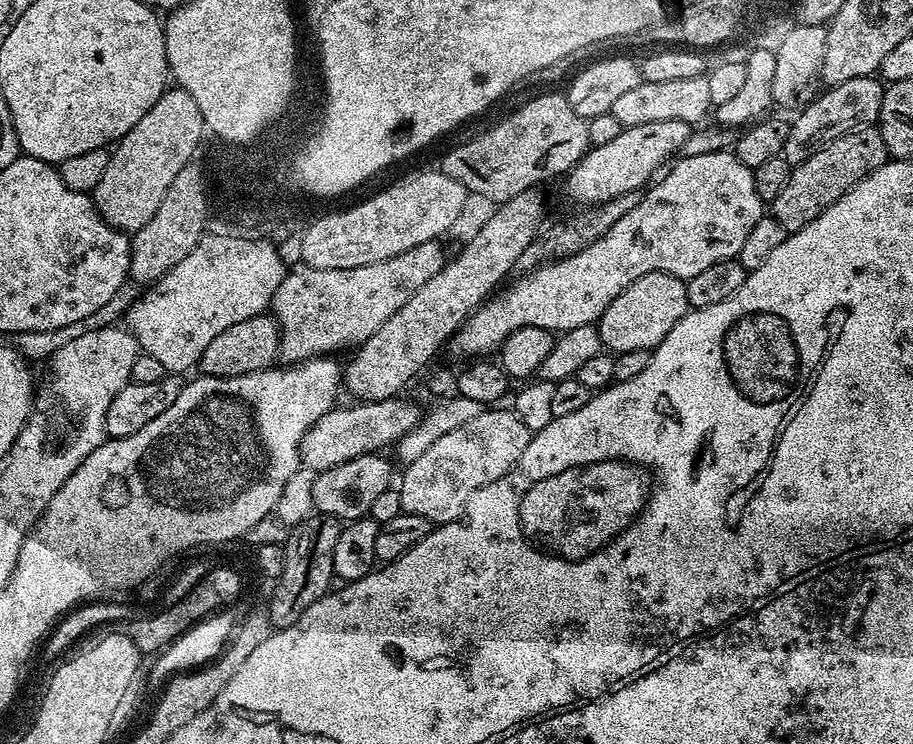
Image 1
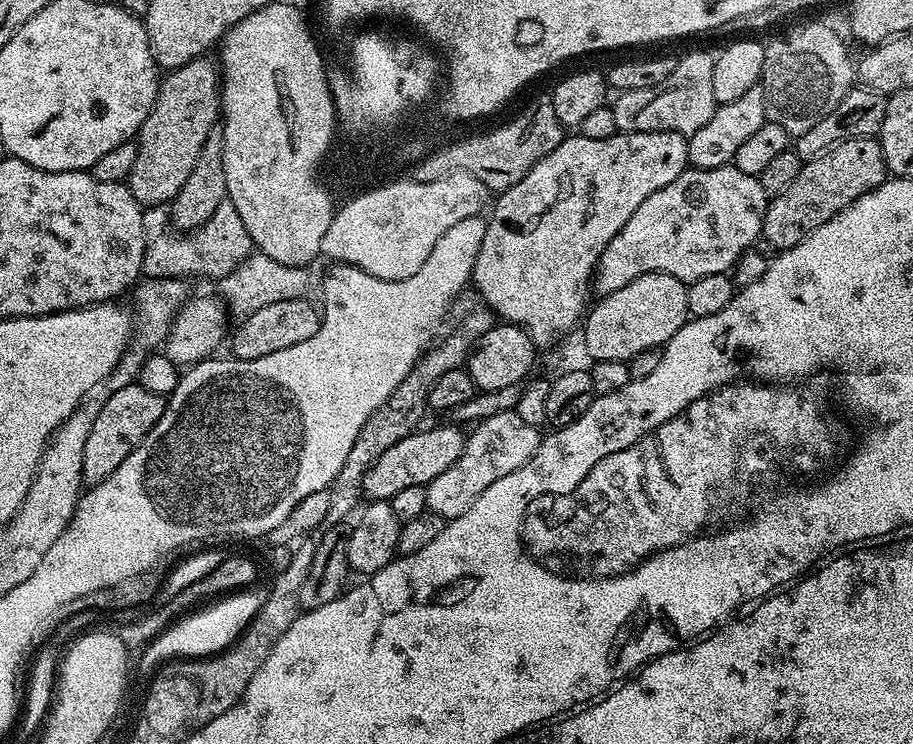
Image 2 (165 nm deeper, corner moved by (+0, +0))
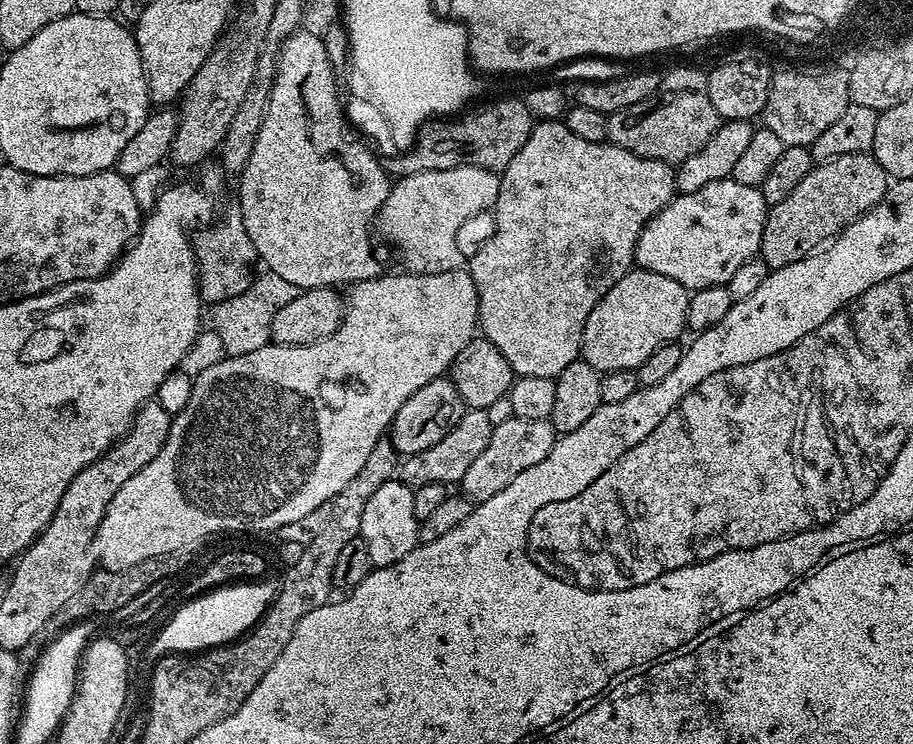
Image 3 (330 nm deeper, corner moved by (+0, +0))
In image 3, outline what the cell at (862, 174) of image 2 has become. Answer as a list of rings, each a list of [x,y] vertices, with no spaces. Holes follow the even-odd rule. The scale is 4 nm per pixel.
[[[869,153],[842,154],[833,160],[817,163],[810,170],[810,174],[802,178],[802,183],[783,202],[769,207],[758,256],[768,264],[769,269],[773,269],[790,266],[790,262],[798,262],[812,255],[825,242],[839,236],[843,228],[850,226],[859,216],[866,214],[874,205],[879,204],[887,194],[889,187],[888,172],[882,170],[879,162]]]

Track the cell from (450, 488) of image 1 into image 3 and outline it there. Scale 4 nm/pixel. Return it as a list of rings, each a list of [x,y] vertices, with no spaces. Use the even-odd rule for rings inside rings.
[[[511,416],[508,421],[493,427],[490,434],[490,442],[486,442],[486,450],[478,454],[478,458],[467,468],[466,474],[462,474],[458,488],[463,495],[473,502],[479,502],[486,498],[494,498],[498,490],[510,486],[522,470],[530,470],[530,466],[538,466],[546,454],[556,444],[558,433],[552,429],[551,420],[531,420],[530,418],[518,418]]]

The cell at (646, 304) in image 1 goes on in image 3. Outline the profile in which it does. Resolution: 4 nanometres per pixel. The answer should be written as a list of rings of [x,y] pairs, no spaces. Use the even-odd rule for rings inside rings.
[[[636,266],[627,272],[621,280],[610,286],[608,293],[590,310],[590,318],[586,318],[586,330],[580,347],[582,359],[601,374],[610,370],[626,370],[637,368],[658,350],[658,346],[670,344],[681,339],[680,331],[686,328],[686,310],[688,309],[689,289],[683,288],[674,278],[666,278],[666,274],[654,274],[650,270]]]

